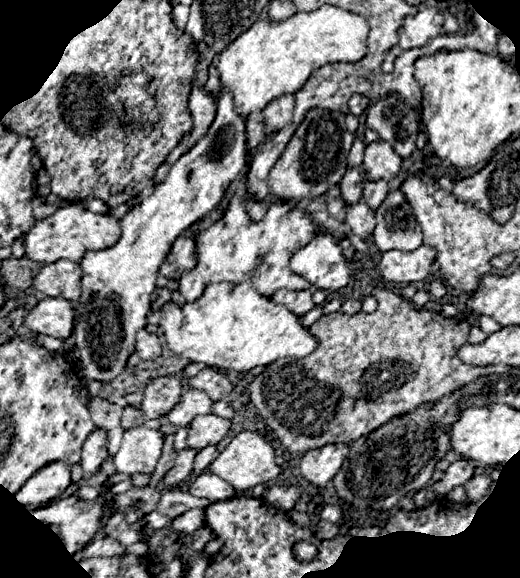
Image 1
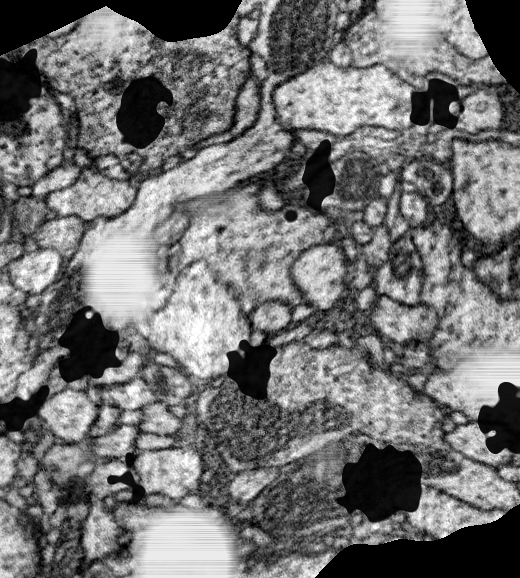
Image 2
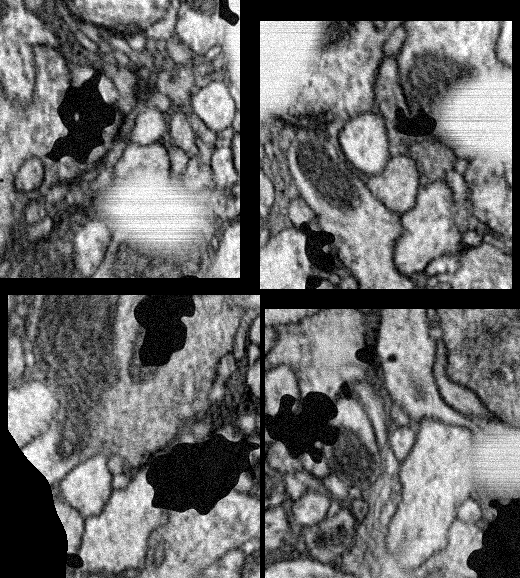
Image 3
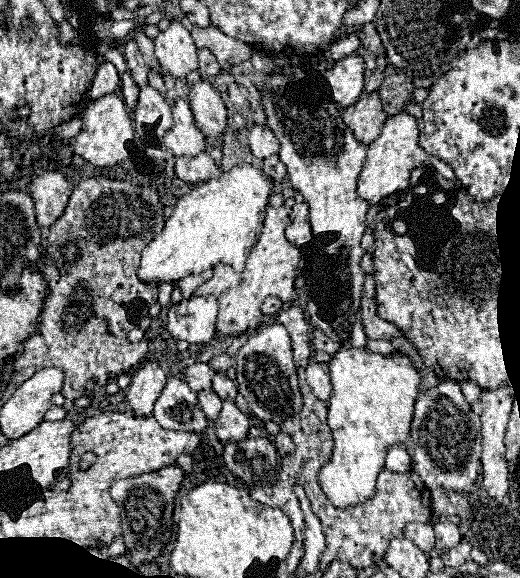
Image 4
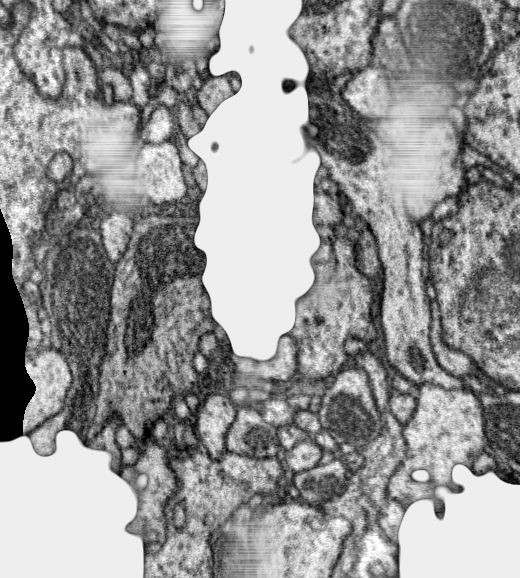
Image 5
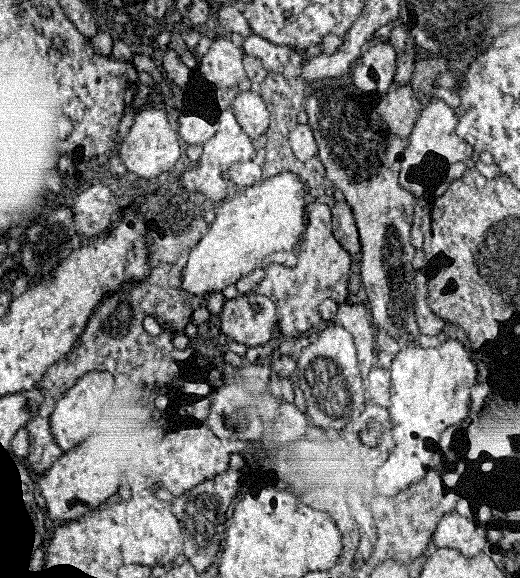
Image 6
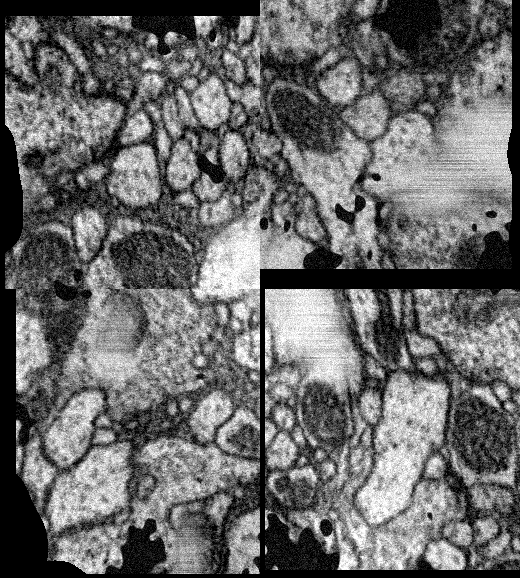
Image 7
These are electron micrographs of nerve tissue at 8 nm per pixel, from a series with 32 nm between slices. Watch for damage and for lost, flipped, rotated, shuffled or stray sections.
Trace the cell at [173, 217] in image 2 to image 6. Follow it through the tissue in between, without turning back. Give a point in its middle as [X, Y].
[345, 230]

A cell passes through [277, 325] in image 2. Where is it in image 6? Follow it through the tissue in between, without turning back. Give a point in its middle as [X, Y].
[247, 285]

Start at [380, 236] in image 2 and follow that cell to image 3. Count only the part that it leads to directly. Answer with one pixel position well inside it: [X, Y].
[281, 455]

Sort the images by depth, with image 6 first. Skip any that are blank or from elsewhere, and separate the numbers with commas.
6, 4, 7, 1, 5, 3, 2

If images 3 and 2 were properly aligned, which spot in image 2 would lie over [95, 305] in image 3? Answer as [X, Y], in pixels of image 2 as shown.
[300, 479]

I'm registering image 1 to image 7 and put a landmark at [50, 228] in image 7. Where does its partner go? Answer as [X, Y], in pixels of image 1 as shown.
[350, 494]

